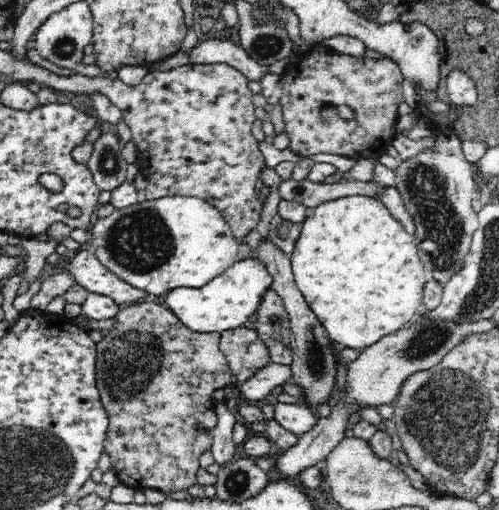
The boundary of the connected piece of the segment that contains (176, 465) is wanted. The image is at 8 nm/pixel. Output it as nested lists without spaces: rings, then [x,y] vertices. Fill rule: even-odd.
[[[145,302],[127,304],[119,309],[115,316],[115,323],[106,336],[98,342],[96,353],[96,382],[99,395],[104,408],[107,410],[109,425],[105,434],[104,451],[110,456],[111,469],[121,483],[126,486],[136,488],[155,488],[165,494],[170,492],[178,492],[186,490],[189,486],[194,486],[197,482],[197,473],[200,470],[200,455],[206,450],[211,450],[213,438],[210,436],[210,430],[216,426],[217,414],[215,411],[215,401],[213,393],[217,389],[224,389],[232,382],[232,371],[224,353],[219,348],[221,340],[220,333],[198,333],[189,330],[185,324],[164,304]],[[196,426],[203,426],[202,429],[196,431]]]

